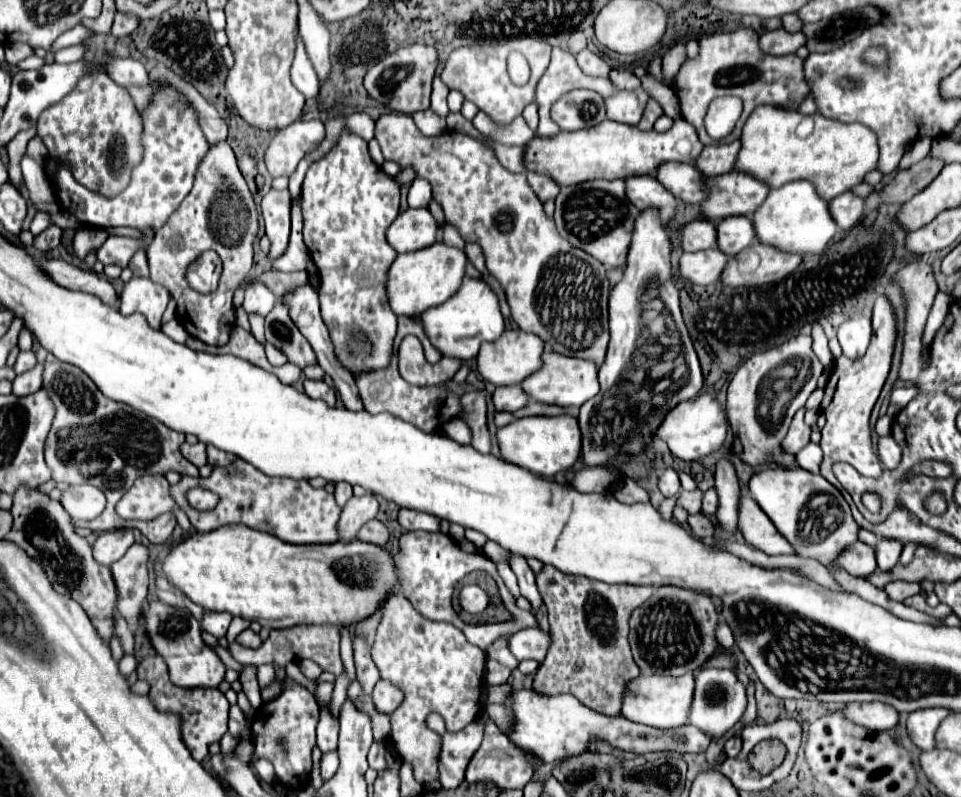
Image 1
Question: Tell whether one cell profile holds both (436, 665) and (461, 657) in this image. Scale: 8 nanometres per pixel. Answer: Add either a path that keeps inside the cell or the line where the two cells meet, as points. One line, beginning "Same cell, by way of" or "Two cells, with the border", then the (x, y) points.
Same cell, by way of (449, 662)

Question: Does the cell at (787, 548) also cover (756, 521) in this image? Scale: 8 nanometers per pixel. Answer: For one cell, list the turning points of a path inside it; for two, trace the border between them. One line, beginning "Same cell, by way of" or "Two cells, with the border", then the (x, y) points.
Same cell, by way of (777, 545)

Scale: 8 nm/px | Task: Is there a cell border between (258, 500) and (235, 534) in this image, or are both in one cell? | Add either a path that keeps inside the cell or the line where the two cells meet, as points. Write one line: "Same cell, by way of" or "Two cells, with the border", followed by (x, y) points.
Two cells, with the border (193, 531), (209, 532), (223, 525), (243, 524), (257, 531), (271, 533), (271, 535), (275, 535), (275, 537), (287, 543), (300, 546), (324, 545)

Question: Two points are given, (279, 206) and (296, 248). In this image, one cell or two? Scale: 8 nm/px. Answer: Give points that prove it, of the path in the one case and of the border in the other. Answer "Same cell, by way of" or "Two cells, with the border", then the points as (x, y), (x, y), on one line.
Two cells, with the border (270, 264), (279, 257), (282, 257), (289, 246), (292, 200)

